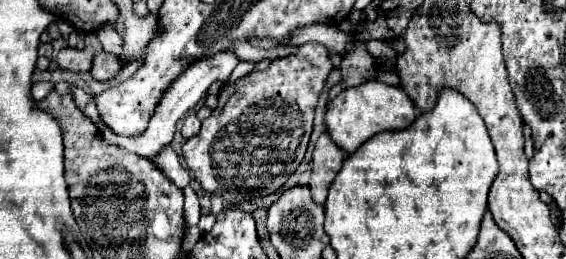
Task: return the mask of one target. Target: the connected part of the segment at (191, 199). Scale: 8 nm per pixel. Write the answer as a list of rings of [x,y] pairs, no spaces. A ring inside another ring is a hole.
[[[186,186],[184,188],[184,216],[186,216],[186,222],[188,226],[198,226],[198,220],[200,220],[200,202],[198,202],[198,194]]]

